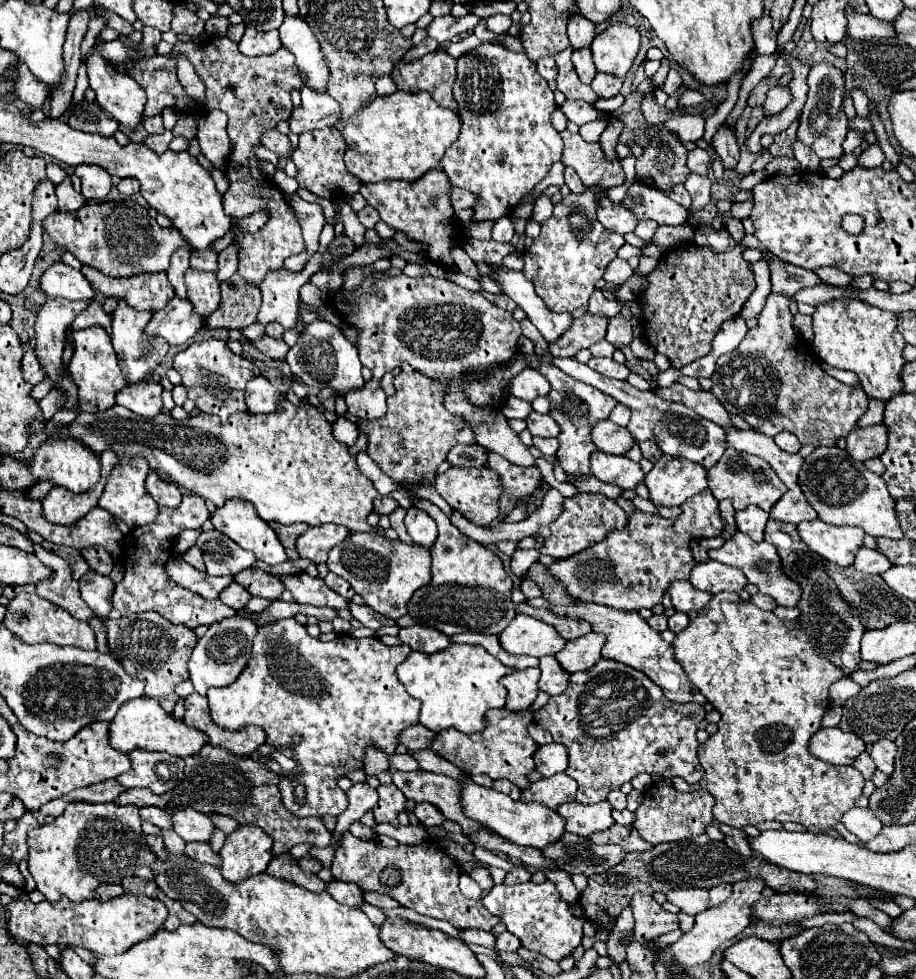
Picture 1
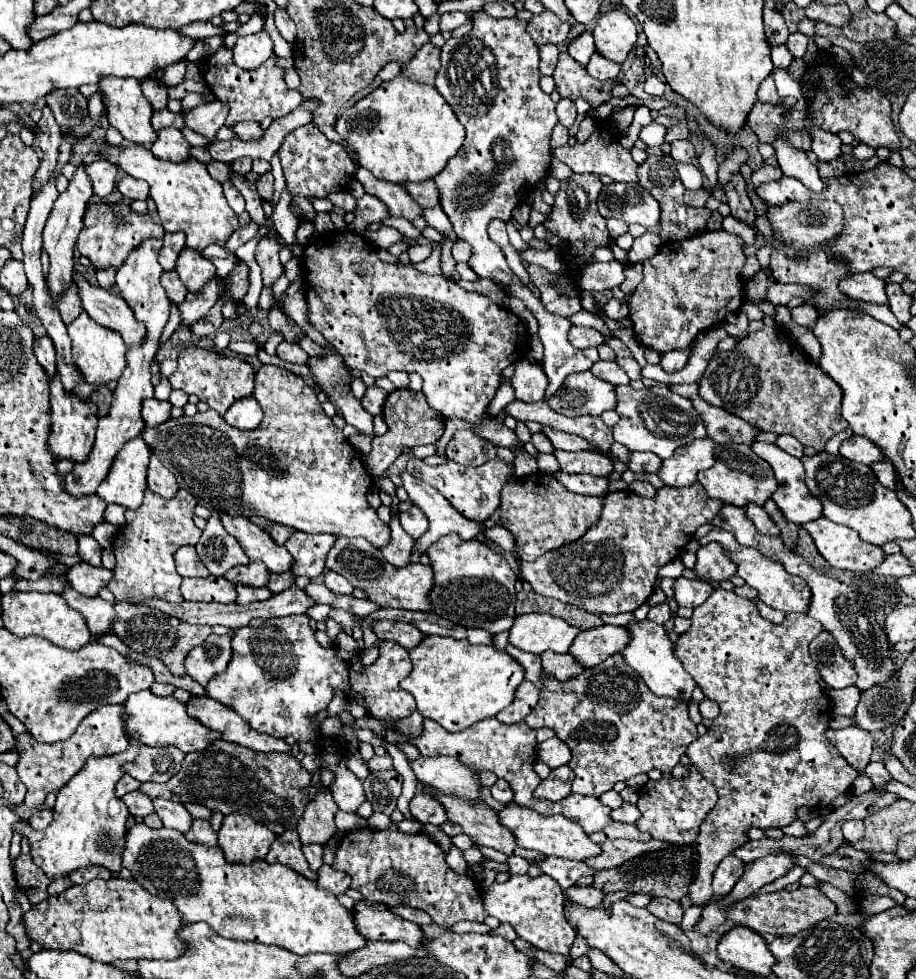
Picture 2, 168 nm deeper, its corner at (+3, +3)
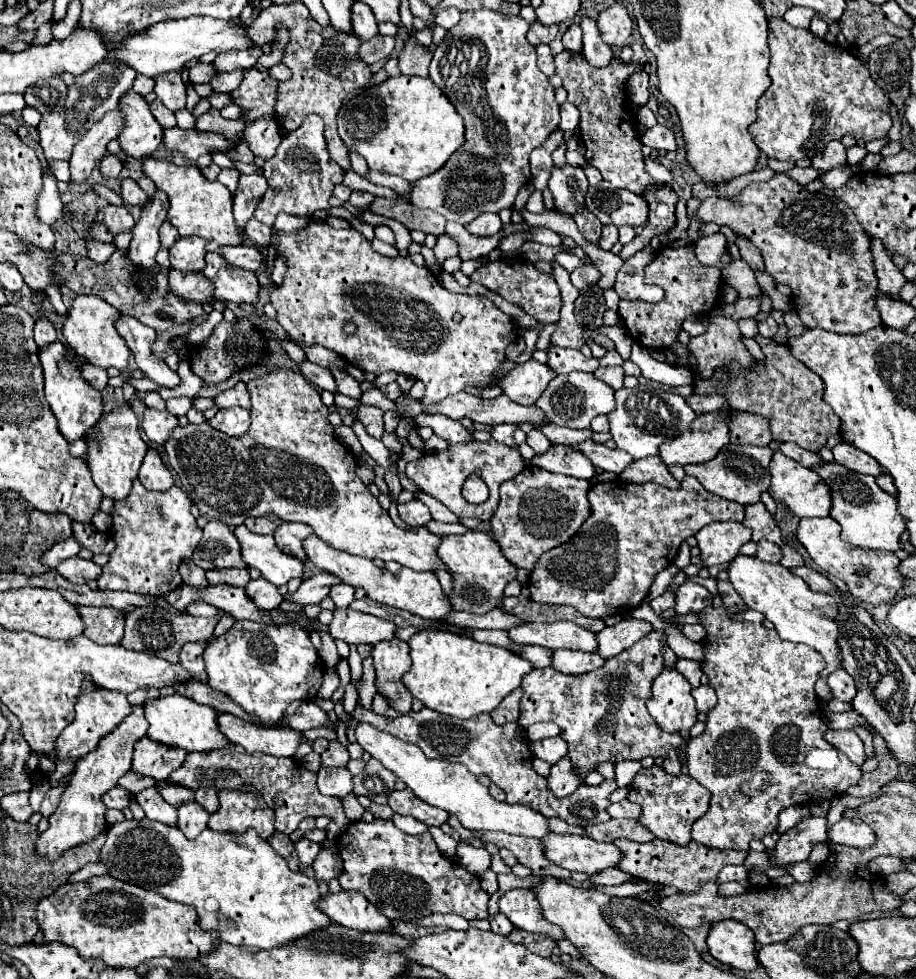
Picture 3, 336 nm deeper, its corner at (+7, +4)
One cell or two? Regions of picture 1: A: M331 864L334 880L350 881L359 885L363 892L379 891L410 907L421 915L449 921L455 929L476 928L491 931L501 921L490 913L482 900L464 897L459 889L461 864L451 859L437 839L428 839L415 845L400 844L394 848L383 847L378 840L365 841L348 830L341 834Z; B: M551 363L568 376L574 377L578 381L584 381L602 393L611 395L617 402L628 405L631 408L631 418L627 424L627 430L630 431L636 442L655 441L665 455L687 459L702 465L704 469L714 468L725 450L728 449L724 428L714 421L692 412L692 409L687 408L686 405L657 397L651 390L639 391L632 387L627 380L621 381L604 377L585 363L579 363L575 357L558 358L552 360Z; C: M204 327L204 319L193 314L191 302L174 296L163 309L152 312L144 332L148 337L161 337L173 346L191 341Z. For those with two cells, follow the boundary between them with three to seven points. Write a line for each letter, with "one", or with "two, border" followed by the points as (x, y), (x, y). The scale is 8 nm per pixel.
A: one
B: one
C: one

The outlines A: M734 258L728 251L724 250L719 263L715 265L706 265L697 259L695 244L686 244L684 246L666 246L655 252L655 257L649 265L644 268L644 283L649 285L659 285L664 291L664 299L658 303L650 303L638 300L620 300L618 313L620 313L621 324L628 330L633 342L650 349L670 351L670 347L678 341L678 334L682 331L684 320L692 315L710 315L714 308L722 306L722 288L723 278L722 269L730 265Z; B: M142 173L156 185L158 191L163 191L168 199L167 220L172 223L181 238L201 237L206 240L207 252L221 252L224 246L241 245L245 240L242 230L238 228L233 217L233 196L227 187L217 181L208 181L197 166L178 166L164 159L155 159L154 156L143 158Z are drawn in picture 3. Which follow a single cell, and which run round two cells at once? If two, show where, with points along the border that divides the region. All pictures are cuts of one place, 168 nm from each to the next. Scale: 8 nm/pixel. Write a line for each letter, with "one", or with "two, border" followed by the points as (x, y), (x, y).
A: one
B: one

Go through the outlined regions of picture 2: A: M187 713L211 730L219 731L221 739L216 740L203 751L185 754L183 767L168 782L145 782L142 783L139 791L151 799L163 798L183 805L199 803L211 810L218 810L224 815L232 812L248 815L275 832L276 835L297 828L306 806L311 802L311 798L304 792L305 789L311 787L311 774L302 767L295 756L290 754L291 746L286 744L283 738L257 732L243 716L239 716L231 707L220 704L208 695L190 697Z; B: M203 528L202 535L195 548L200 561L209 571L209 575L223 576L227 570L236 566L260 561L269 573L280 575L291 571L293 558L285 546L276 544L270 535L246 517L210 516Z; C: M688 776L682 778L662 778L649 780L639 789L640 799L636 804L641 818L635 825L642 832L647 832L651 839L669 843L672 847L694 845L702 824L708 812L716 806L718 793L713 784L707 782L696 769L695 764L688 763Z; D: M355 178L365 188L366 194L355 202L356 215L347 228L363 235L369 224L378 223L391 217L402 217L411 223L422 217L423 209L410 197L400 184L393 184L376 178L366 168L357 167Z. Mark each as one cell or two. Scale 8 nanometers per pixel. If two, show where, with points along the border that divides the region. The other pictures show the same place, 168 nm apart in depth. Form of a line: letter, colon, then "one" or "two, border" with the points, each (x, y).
A: two, border (221, 739), (244, 745), (254, 751), (289, 753)
B: two, border (219, 517), (223, 527), (239, 543), (251, 560)
C: one
D: two, border (366, 193), (375, 195), (384, 204), (391, 216)

